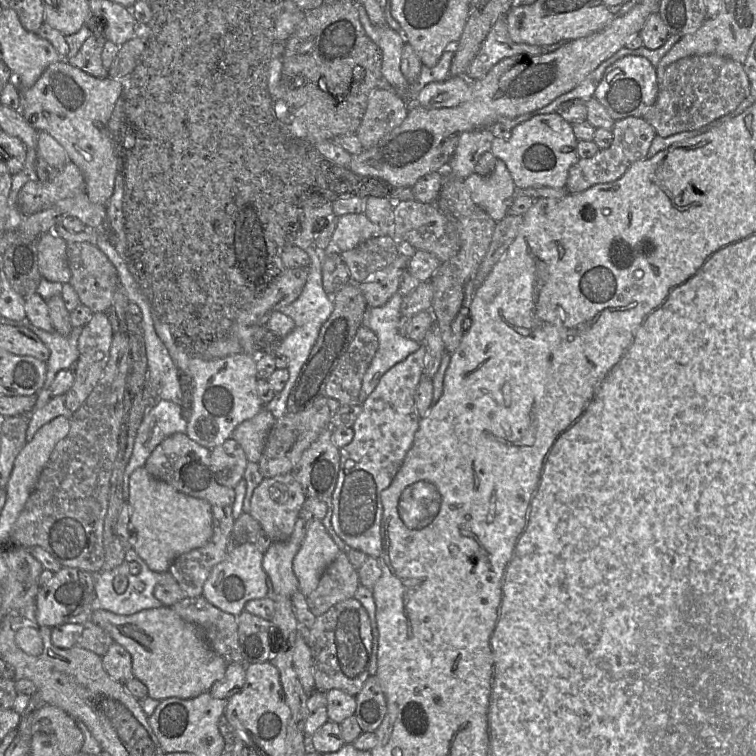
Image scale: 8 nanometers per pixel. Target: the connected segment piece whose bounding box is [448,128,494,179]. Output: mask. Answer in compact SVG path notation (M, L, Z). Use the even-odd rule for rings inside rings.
M480 128L466 131L459 137L455 153L449 161L449 173L460 179L465 179L472 173L481 157L490 151L494 136L490 128Z

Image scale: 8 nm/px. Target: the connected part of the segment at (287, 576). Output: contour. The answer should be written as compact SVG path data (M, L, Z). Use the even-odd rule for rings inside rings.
M290 539L272 542L263 554L262 566L267 574L269 596L291 598L299 591L299 582L293 570L293 560L300 545Z

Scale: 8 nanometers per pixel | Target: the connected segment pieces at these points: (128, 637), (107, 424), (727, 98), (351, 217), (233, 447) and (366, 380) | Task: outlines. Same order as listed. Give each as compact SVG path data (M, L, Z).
M171 607L146 609L132 615L119 615L98 609L92 612L91 621L104 629L114 642L129 652L134 678L147 686L148 697L152 699L161 701L171 697L195 698L209 692L212 685L225 674L227 663L211 649L201 628L183 620Z
M115 332L103 375L85 402L72 414L70 430L52 451L34 491L11 529L10 539L7 540L8 547L13 543L18 543L27 549L40 546L51 554L62 567L71 567L94 573L103 571L105 559L103 547L104 521L109 503L110 478L119 447L125 384L129 366L128 338L123 332Z
M716 54L695 55L679 59L665 69L658 95L642 118L661 137L696 130L729 114L750 94L750 81L744 64Z
M364 213L345 214L337 218L330 251L351 250L377 234L377 226Z
M229 438L211 449L211 462L217 482L235 488L244 477L248 460L240 444Z
M396 292L383 306L369 308L363 324L369 327L378 338L378 349L370 363L362 381L362 386L359 394L359 404L362 405L372 391L378 385L381 377L394 365L406 359L410 354L416 352L421 343L402 336L398 331L398 322L401 317L400 306L402 296Z

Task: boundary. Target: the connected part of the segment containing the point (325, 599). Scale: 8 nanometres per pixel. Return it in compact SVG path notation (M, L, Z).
M340 550L322 574L317 588L306 597L309 609L318 617L337 603L353 598L359 586L358 570Z

